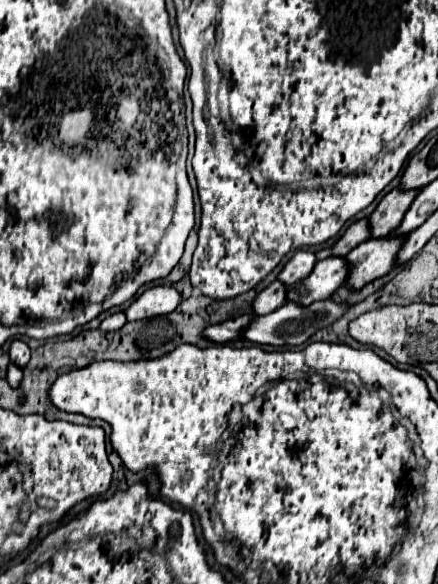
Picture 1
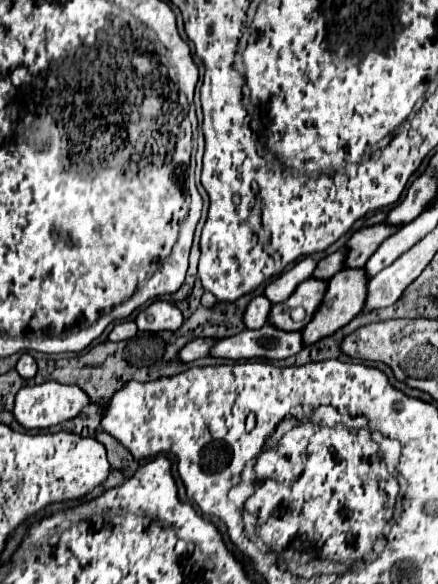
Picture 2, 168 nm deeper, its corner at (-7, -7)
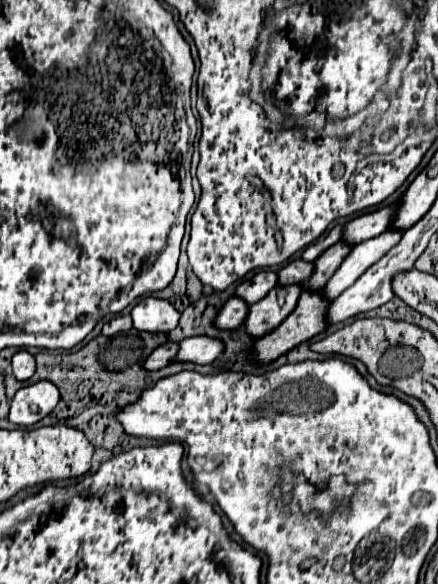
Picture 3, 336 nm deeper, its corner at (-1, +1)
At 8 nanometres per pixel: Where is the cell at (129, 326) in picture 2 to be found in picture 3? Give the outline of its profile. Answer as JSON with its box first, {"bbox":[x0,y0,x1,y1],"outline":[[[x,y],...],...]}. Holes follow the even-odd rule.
{"bbox":[102,316,132,336],"outline":[[[116,316],[116,318],[112,318],[110,322],[104,324],[102,334],[104,336],[114,336],[114,334],[120,334],[120,332],[128,332],[130,328],[132,328],[132,318],[130,316]]]}

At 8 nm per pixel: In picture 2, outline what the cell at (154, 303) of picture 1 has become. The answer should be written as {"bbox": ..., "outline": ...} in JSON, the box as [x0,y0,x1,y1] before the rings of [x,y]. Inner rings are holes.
{"bbox":[136,300,182,332],"outline":[[[156,300],[136,316],[136,326],[138,330],[148,330],[148,332],[158,332],[158,330],[174,332],[182,326],[182,312],[170,302]]]}

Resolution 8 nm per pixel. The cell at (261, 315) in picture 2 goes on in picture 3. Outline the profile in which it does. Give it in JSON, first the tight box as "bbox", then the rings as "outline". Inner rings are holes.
{"bbox":[214,298,248,330],"outline":[[[230,298],[222,306],[222,310],[218,310],[218,318],[214,318],[214,326],[218,326],[218,330],[236,330],[244,324],[246,314],[248,314],[246,302],[242,302],[240,298]]]}

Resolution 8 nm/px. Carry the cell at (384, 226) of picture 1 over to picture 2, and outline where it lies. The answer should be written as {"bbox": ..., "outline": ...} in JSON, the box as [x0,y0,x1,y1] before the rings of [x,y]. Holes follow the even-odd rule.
{"bbox":[346,222,400,266],"outline":[[[380,222],[374,226],[364,226],[362,230],[354,232],[354,236],[346,244],[348,246],[346,266],[364,266],[368,258],[378,250],[378,246],[398,230],[400,226]]]}

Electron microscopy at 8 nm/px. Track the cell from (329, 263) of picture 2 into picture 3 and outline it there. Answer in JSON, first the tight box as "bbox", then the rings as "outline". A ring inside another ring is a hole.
{"bbox":[278,260,314,286],"outline":[[[292,260],[290,264],[286,264],[280,272],[278,272],[278,286],[290,286],[290,284],[300,284],[304,280],[310,278],[314,270],[312,262],[304,262],[304,260]]]}

